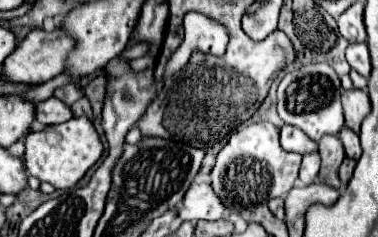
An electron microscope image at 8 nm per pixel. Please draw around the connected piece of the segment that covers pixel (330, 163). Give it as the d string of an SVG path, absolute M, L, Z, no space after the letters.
M324 136L318 142L318 152L322 156L322 168L320 168L320 182L340 188L338 180L338 168L344 160L344 146L336 136Z

